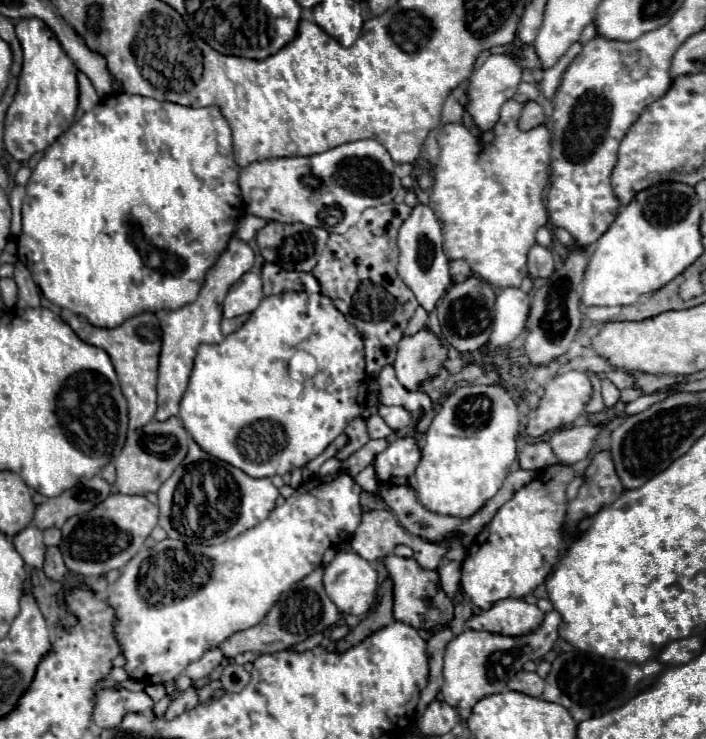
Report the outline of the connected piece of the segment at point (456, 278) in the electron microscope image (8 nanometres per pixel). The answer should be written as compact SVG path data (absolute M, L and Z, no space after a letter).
M452 260L450 262L450 276L452 276L452 282L464 282L468 276L472 276L472 270L466 260Z

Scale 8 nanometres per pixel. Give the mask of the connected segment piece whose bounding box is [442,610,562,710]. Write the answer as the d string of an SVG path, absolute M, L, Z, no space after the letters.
M552 610L544 616L544 622L536 632L520 636L520 638L478 632L472 628L458 634L448 644L446 654L444 654L444 686L442 686L444 702L456 710L470 710L484 696L504 692L506 682L522 670L524 662L538 660L546 652L552 650L552 646L558 638L560 620L562 620L562 616L556 610Z

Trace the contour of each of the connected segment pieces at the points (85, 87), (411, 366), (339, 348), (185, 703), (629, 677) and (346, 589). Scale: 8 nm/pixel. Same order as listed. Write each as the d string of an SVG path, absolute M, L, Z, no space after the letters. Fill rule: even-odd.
M78 72L78 86L80 86L80 104L78 106L82 112L88 112L100 102L100 98L98 98L98 94L96 94L96 90L86 74Z
M422 328L412 336L404 336L394 360L398 382L410 392L418 390L440 374L446 356L448 348L442 344L442 338L428 328Z
M286 292L286 294L280 294L280 296L266 296L262 300L262 304L250 314L250 318L236 332L228 334L220 344L202 344L198 348L188 388L186 388L186 392L184 392L182 400L180 400L180 418L182 418L184 426L186 426L186 430L192 434L192 438L196 440L196 444L204 452L208 452L208 454L212 454L212 456L240 468L240 470L244 470L252 478L266 478L266 476L276 476L276 474L284 476L284 474L292 472L294 468L302 468L306 462L310 462L312 458L322 454L322 450L336 436L340 436L344 432L346 424L350 420L354 420L356 416L360 416L360 412L362 412L362 408L366 404L366 394L368 394L368 376L364 372L364 342L362 342L362 336L356 332L356 326L350 324L344 318L344 314L332 304L332 300L328 300L328 296L324 296L324 294ZM298 350L310 352L318 362L318 374L314 378L306 380L306 382L296 382L296 380L292 380L288 376L288 360Z
M192 686L192 688L188 688L188 690L180 692L180 694L178 694L178 696L172 700L170 708L166 710L166 718L180 716L184 710L188 710L188 708L194 708L196 704L198 704L198 690Z
M572 650L556 656L556 660L552 662L542 698L564 706L572 714L572 718L580 722L592 716L602 716L612 708L620 708L620 704L626 704L628 700L632 700L632 696L636 696L636 692L642 692L648 684L652 684L652 680L656 680L662 670L664 664L660 664L660 660L650 660L638 666L624 660L608 660L588 652Z
M340 550L336 554L336 558L332 560L332 564L324 570L324 588L326 588L328 596L330 596L330 600L338 606L338 610L342 614L362 616L362 614L366 614L370 610L370 606L376 600L378 572L370 562L366 562L358 554L350 552L350 550Z

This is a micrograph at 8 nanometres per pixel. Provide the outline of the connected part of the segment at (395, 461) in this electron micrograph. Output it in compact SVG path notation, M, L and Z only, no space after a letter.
M404 436L388 444L384 452L376 456L376 474L380 482L396 482L396 484L408 484L408 478L416 472L416 464L420 462L420 446L414 436Z

